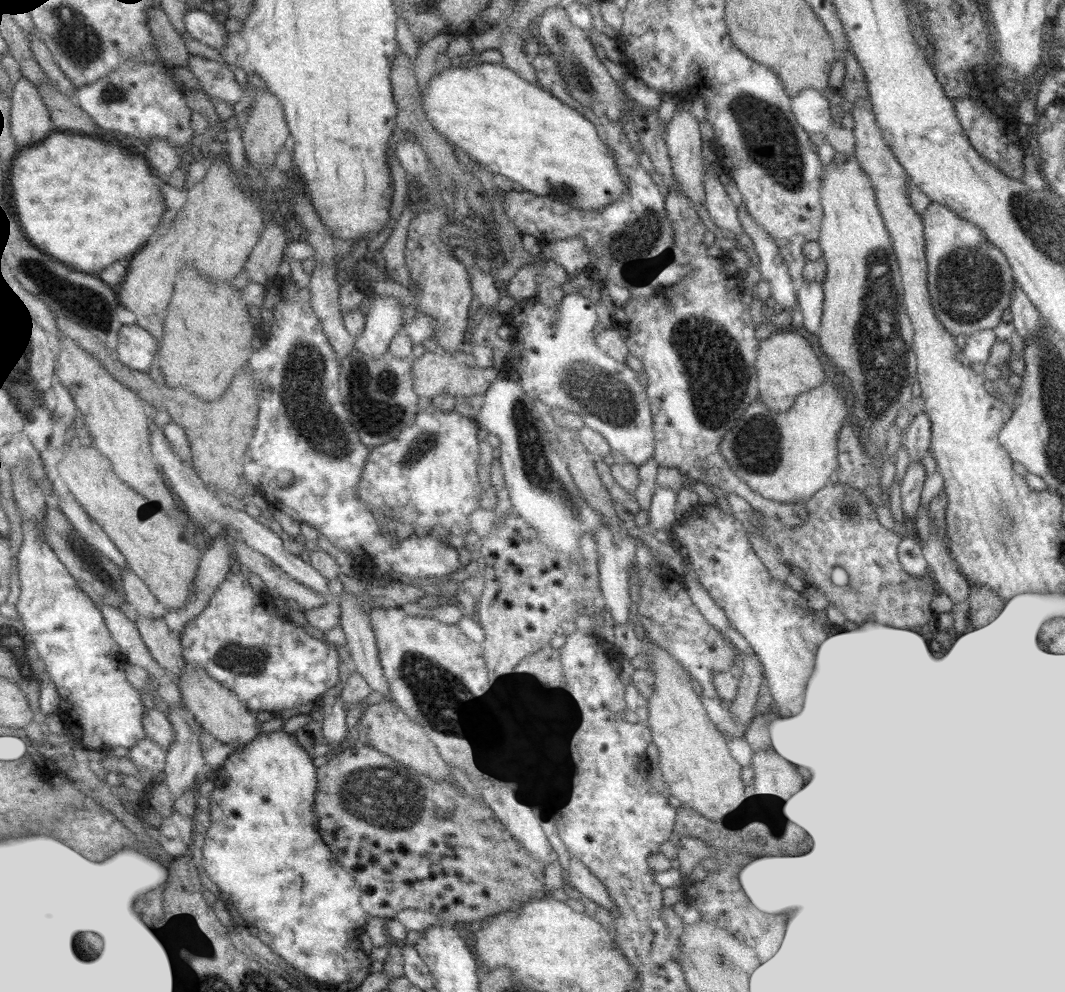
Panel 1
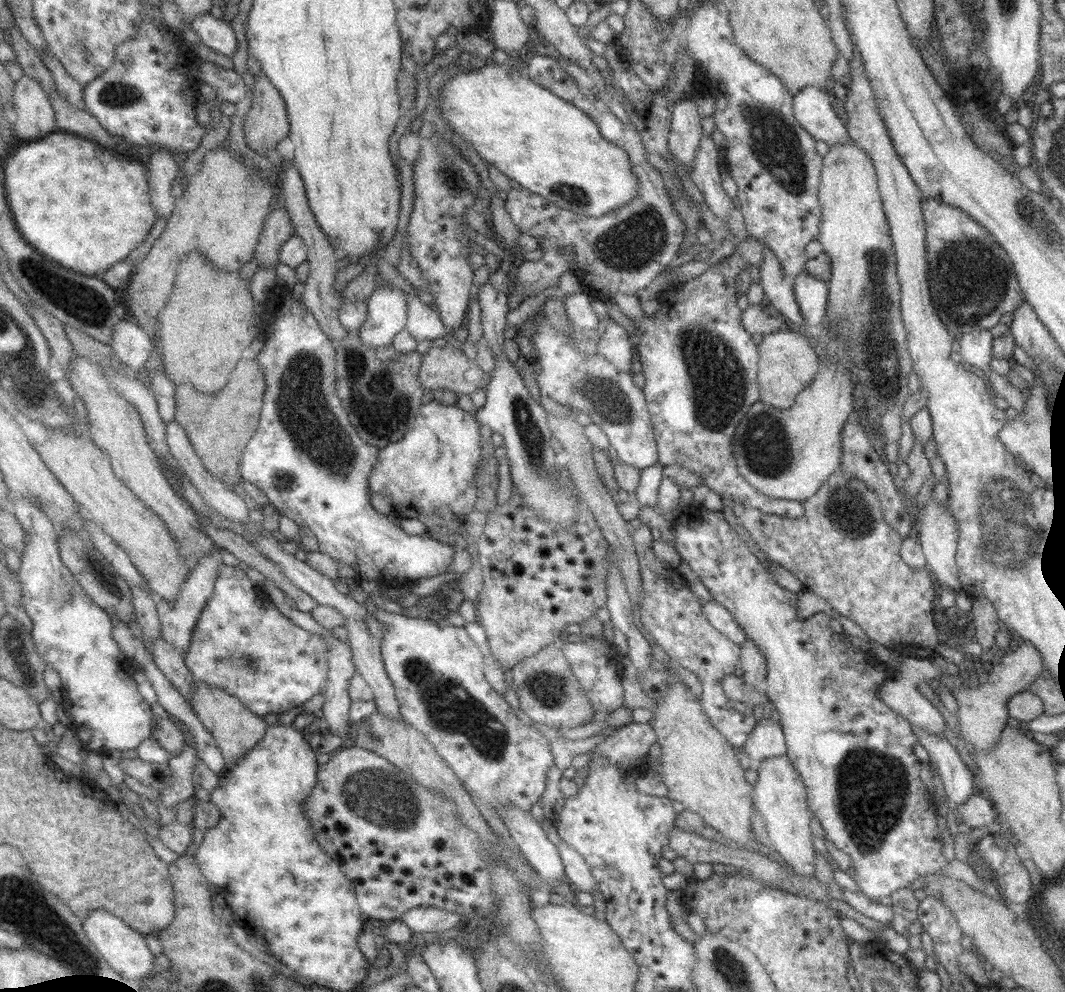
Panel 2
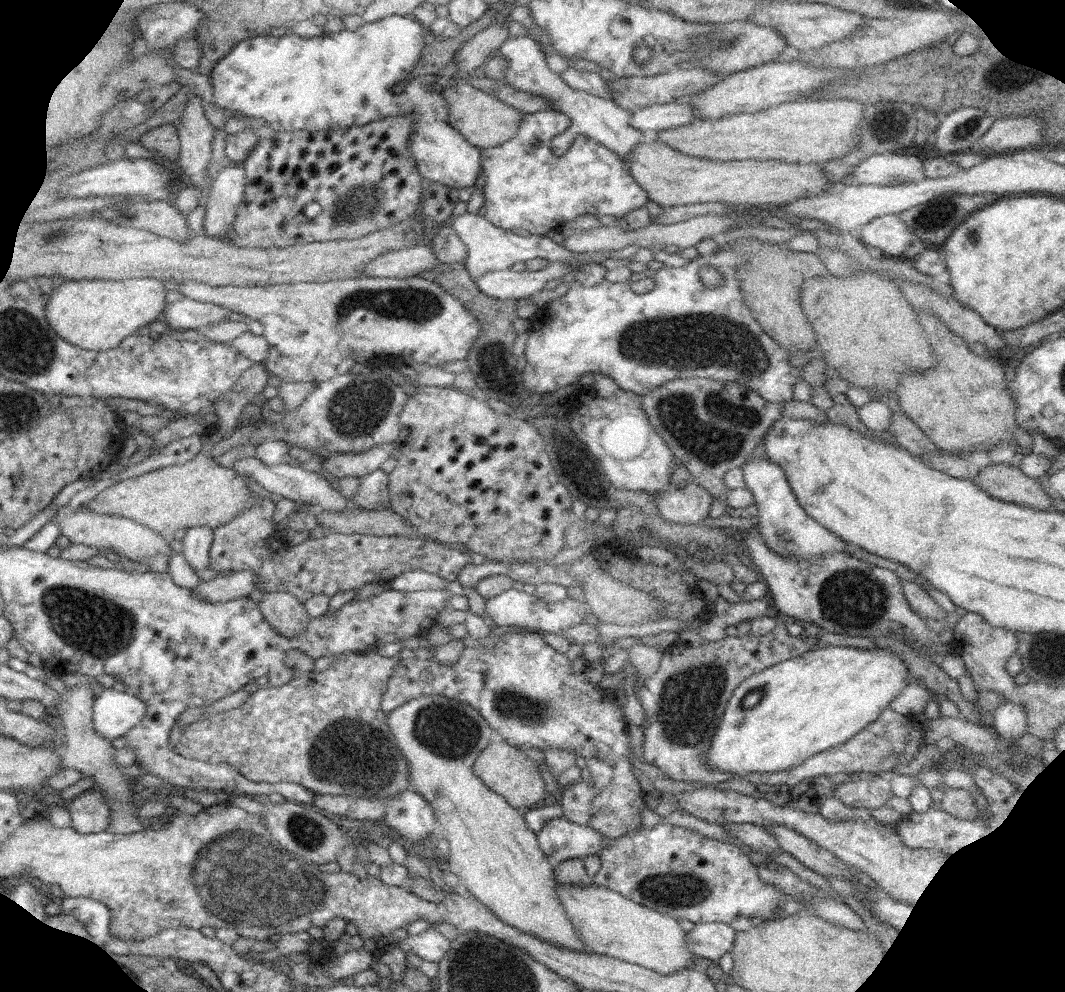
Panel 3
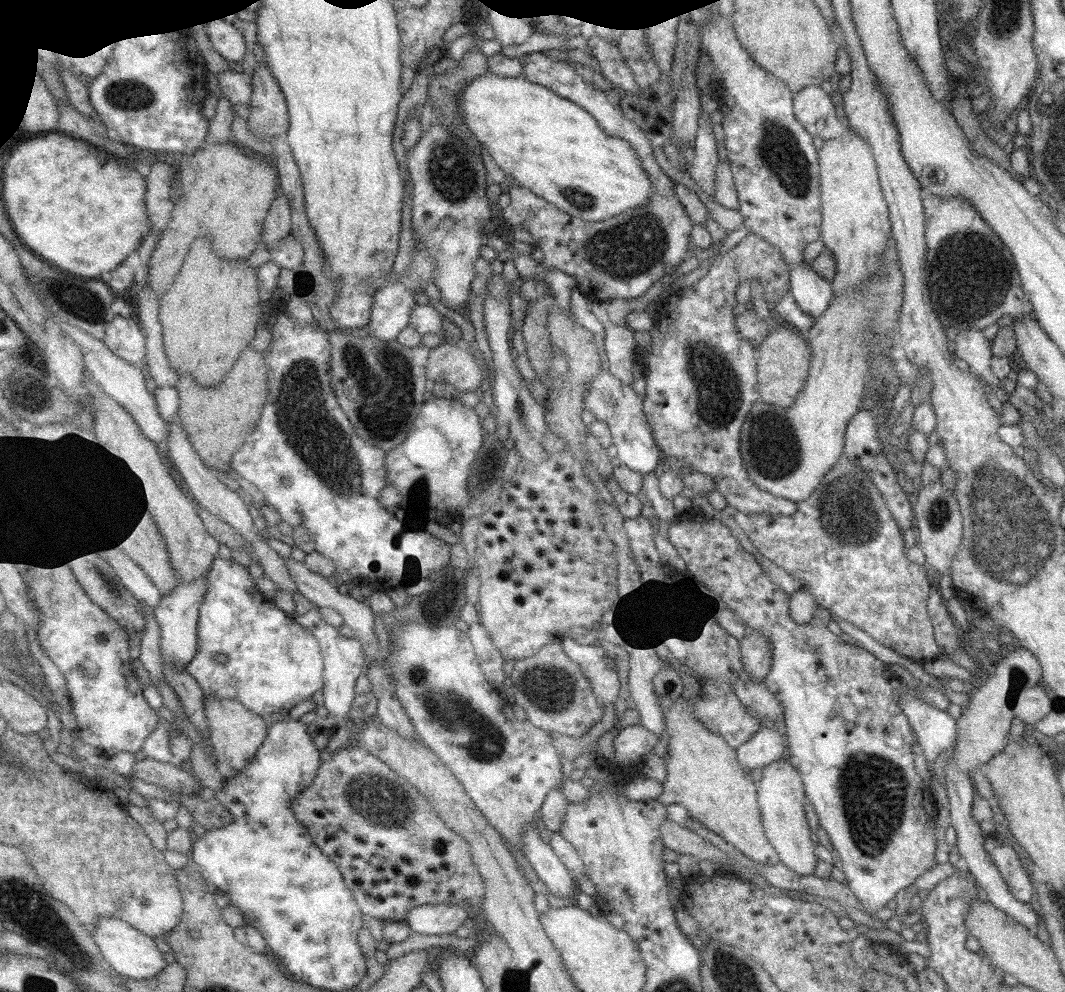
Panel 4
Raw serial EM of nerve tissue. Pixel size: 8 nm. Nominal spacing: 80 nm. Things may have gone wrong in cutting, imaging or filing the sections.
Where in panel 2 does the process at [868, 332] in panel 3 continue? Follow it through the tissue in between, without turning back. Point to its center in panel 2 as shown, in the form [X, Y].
[213, 318]

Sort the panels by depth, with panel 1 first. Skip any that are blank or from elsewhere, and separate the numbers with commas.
1, 2, 4, 3

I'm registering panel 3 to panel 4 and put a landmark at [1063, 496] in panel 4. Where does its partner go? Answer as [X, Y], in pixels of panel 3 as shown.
[251, 946]

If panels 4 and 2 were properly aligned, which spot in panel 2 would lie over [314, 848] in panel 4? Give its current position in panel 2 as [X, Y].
[314, 848]

